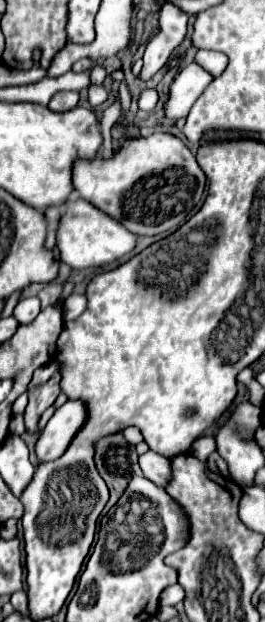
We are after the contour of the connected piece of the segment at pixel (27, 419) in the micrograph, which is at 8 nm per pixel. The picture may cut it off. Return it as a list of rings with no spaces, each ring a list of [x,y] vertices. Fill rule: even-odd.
[[[56,372],[48,382],[38,386],[36,390],[28,392],[28,406],[24,410],[24,426],[28,434],[38,432],[38,420],[42,412],[54,404],[54,400],[60,394],[60,372]]]

